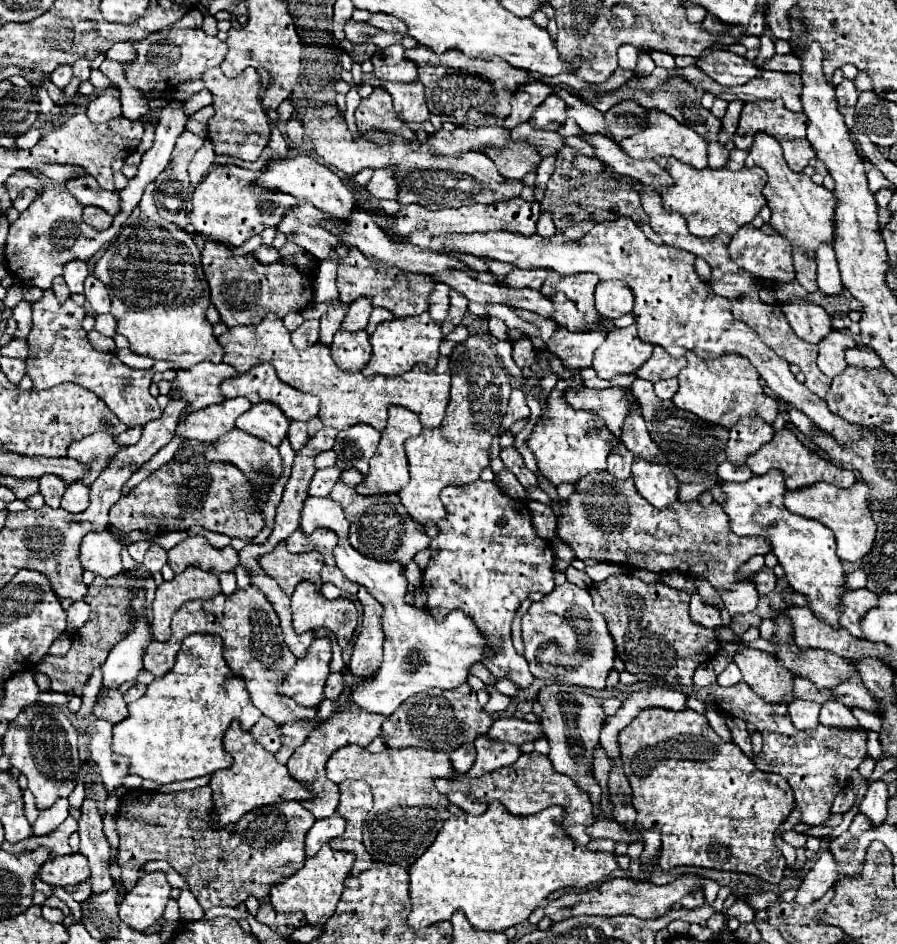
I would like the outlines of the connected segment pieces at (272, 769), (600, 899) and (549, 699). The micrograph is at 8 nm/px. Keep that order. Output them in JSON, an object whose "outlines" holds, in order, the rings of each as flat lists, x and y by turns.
{"outlines":[[[232,721,230,729,226,731,224,749,234,757,234,763,228,769,216,771,210,781,210,787,214,791,218,829,228,823,236,823,244,813,262,805,270,805,278,801,310,799,308,787,304,783,298,783,294,777,290,777,286,765,280,765,272,753,268,753,252,735,248,735,248,731,242,731,238,721]],[[684,875,678,877,674,883,668,885,652,885,652,883,634,883,632,879,610,879,602,885,578,891,578,893,566,893,546,905,546,917,552,921,562,921,574,915,634,915,638,919,656,919,664,915,672,903,680,901,684,895,688,895,694,887,702,889,702,879,696,875]],[[556,683,544,685,538,691,536,699,544,707,540,723,546,731,546,739,548,739,550,749,552,749,550,761,552,761,554,769,558,773,570,775,578,783,578,787,590,795,590,801,594,805,600,805,600,787,598,787,596,779,588,767,588,763,594,759,594,747,598,745,600,727,606,719,602,707,600,707,600,699,586,695,580,687,556,685]]]}

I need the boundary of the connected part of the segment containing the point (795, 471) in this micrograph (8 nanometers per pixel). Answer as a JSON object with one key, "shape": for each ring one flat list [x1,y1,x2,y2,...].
{"shape":[[790,429,778,431,770,443,762,445,762,447,758,449,758,453,754,453,754,455,750,455,750,457,746,459,746,465,752,469,754,475,764,475,764,473,768,473,770,469,782,471,786,489,790,489,790,491,800,489,800,487,806,487,806,485,812,485,812,483,818,483,818,481,834,483,834,485,840,485,840,487,852,487,854,481,856,481,852,471,842,469,842,467,834,465,832,461,822,459,818,453,812,453,808,447,804,447]]}

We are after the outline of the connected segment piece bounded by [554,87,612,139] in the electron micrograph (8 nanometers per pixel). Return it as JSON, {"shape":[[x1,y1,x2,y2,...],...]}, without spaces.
{"shape":[[554,87,554,93,564,99,564,103,566,103,566,115,572,117,580,125,580,129,586,131,586,135,600,133,600,135,606,135,606,137,612,139,610,129,608,129,608,125,604,121,604,115,594,105,590,105,590,103,586,103,582,99,570,95,568,91,558,89,558,87]]}

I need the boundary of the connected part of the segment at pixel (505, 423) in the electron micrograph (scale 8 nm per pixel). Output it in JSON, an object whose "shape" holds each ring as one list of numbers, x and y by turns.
{"shape":[[512,389,512,395,510,395,510,401,508,401,508,409,506,409,506,415,502,419,502,427,510,427,512,423,520,421,520,419,526,419,530,417,530,409,526,405,526,397,520,389]]}

